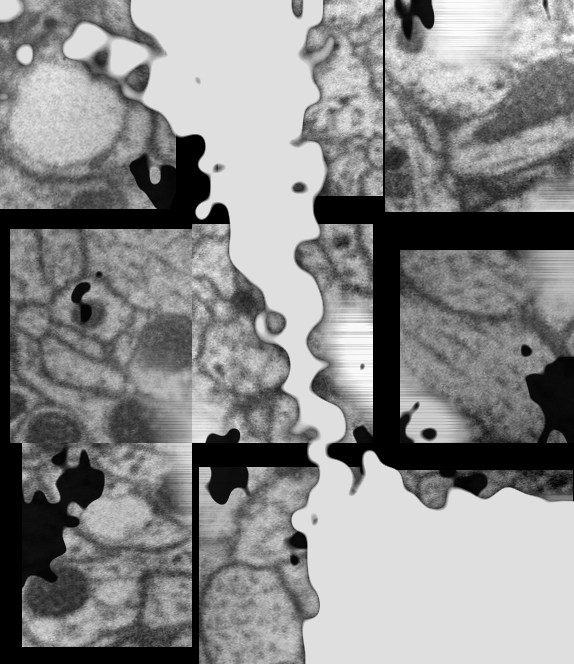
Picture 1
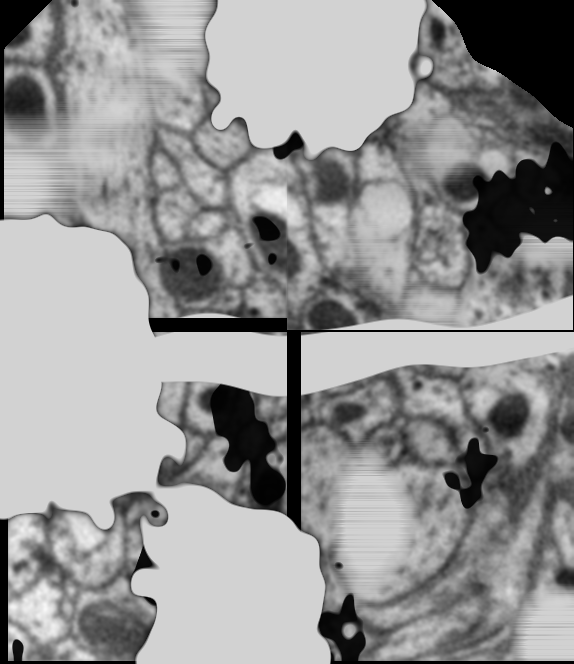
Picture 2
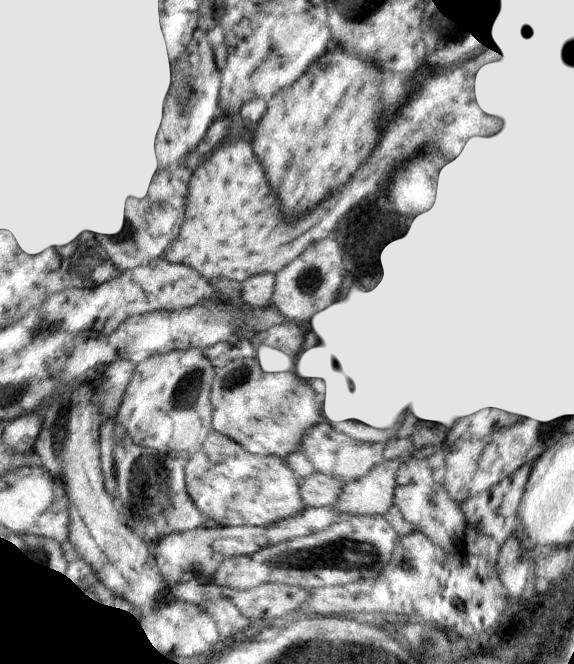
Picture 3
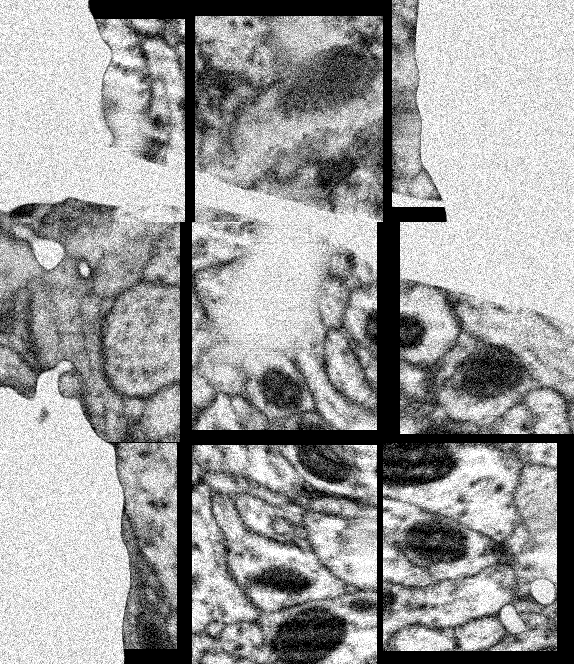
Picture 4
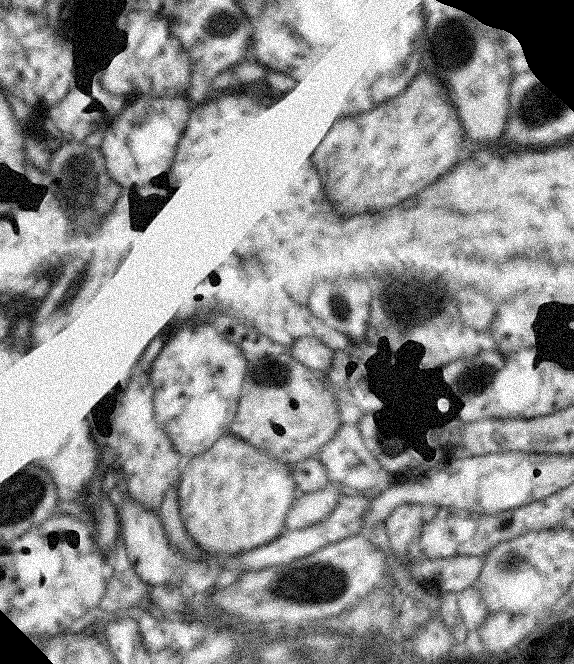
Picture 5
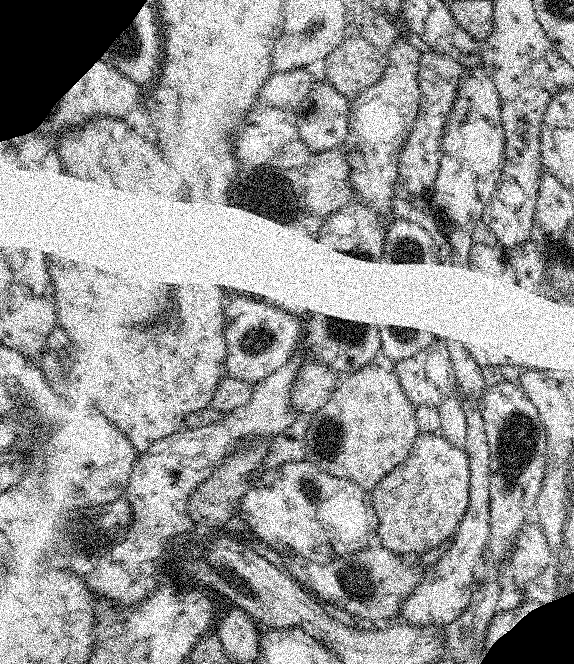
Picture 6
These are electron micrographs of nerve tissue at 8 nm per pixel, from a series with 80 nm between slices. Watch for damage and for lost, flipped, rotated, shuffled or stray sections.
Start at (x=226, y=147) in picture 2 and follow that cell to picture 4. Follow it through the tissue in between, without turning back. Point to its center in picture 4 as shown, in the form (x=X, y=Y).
(x=544, y=490)

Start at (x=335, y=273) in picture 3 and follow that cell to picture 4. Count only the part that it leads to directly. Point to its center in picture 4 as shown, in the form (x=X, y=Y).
(x=417, y=324)

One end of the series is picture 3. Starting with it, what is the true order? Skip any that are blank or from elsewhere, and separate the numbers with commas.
3, 6, 5, 2, 1, 4

